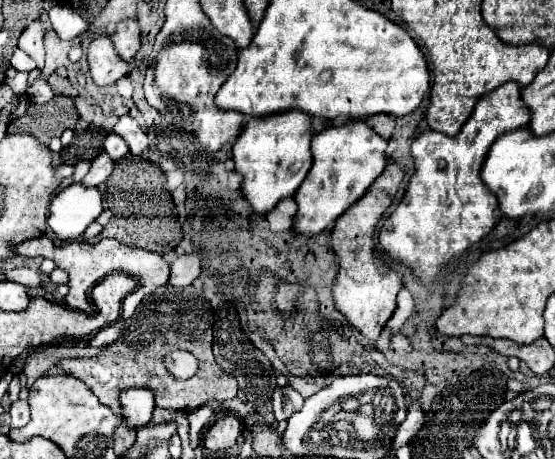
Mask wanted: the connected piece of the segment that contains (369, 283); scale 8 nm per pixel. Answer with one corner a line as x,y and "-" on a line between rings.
390,163
386,165
384,173
370,185
370,191
346,211
346,215
340,215
332,233
330,233
330,245
338,257
340,271
336,275
336,281
332,285
332,297
336,309
348,319
350,325
354,325
366,339
376,341
380,337
382,327
392,317
396,309
396,295
402,289
402,281
394,271
388,271
386,265
376,255
372,235
376,229
376,223
380,221
382,213
390,207
398,185
404,177
402,165

